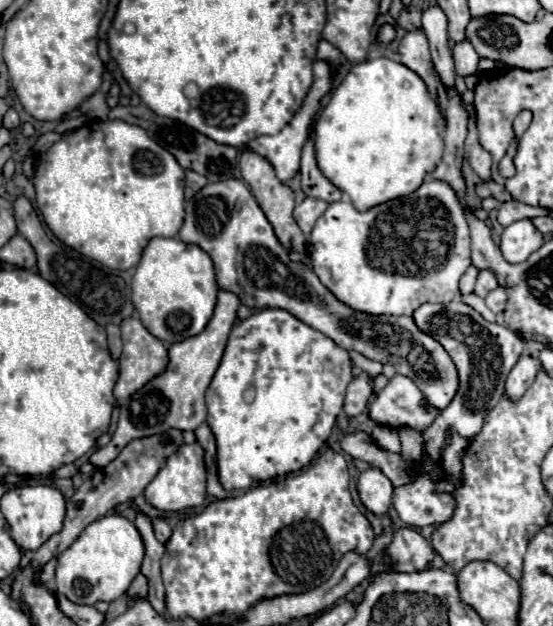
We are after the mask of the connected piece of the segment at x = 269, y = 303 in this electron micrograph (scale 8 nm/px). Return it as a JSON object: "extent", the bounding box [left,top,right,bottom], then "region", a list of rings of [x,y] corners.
{"extent":[179,180,459,410],"region":[[[241,180],[207,184],[185,204],[185,222],[179,238],[203,248],[217,272],[221,290],[239,296],[249,308],[283,308],[307,326],[329,336],[337,346],[361,352],[381,364],[393,364],[397,374],[409,376],[421,388],[427,408],[445,410],[459,388],[459,376],[445,348],[413,324],[411,316],[371,316],[341,304],[315,276],[315,272],[289,258],[257,200]]]}

